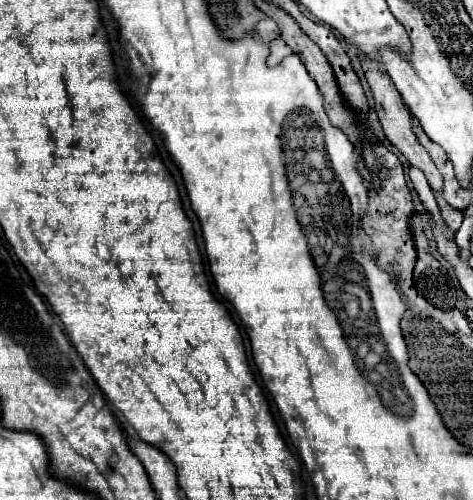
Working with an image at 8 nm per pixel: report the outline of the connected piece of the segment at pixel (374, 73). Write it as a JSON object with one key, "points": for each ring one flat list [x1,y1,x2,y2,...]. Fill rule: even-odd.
{"points":[[358,55,358,57,360,57,360,61,362,61,362,69,364,69,366,79,368,79,368,85,370,85,370,89,372,89,376,113,378,113,380,125,384,127,386,139,388,139,388,141,390,141,390,143,392,143,392,145,394,145,394,147,410,161,412,167,418,167,420,171,424,171,428,183,430,183,430,187,432,187,432,191,440,193,440,191,442,191,442,175,438,173,436,165,432,163,428,151,424,151,424,147,422,147,422,145,418,143,418,139,416,139,416,135,412,133,412,127,410,127,410,113,408,113,408,109,406,109,406,105,404,105,400,93,396,91,394,83,388,79,386,71,382,69,382,65,380,65,376,59,368,59,368,57,364,57,364,55]]}

